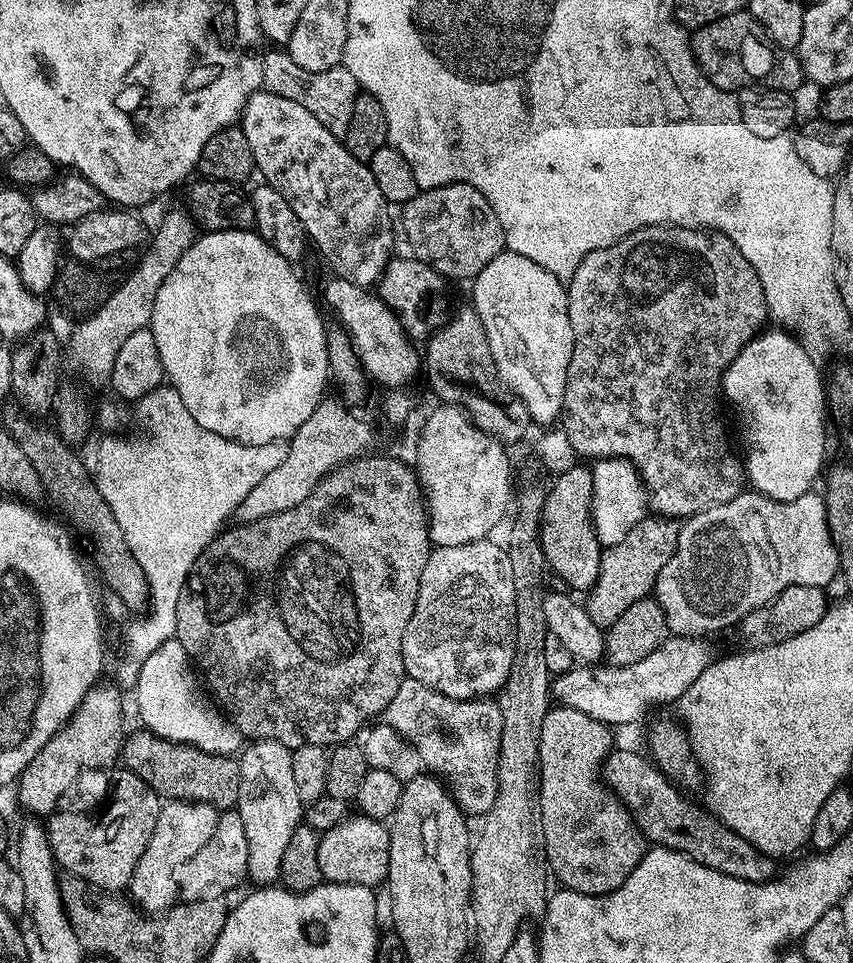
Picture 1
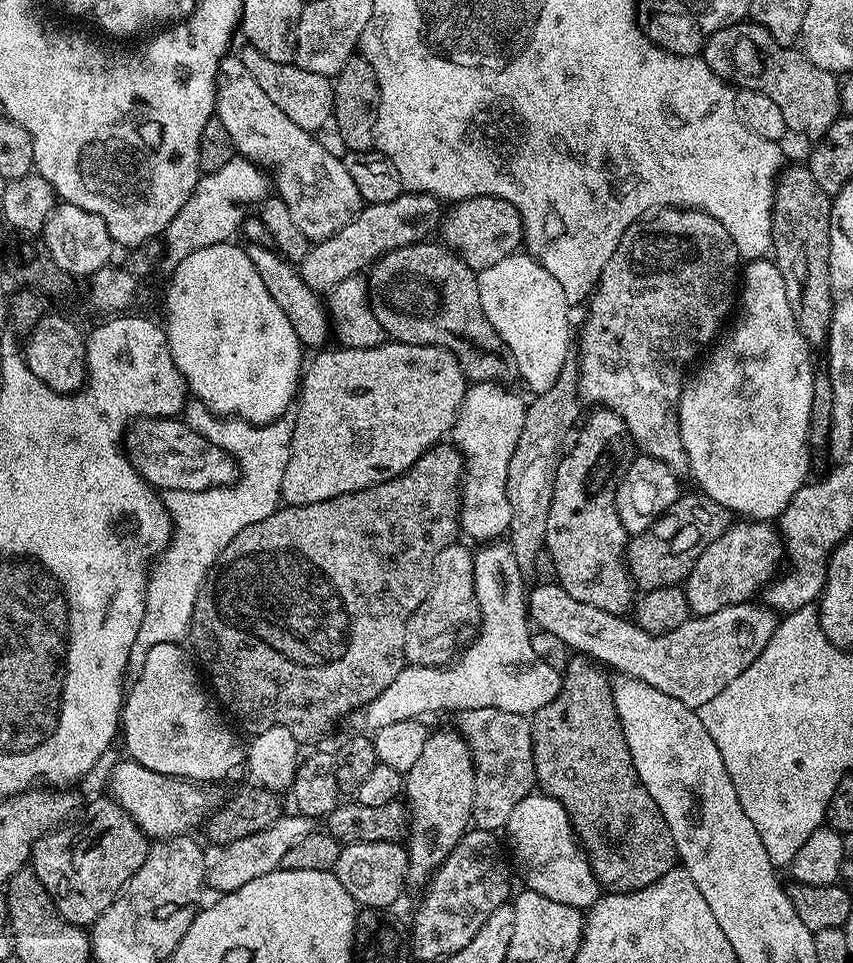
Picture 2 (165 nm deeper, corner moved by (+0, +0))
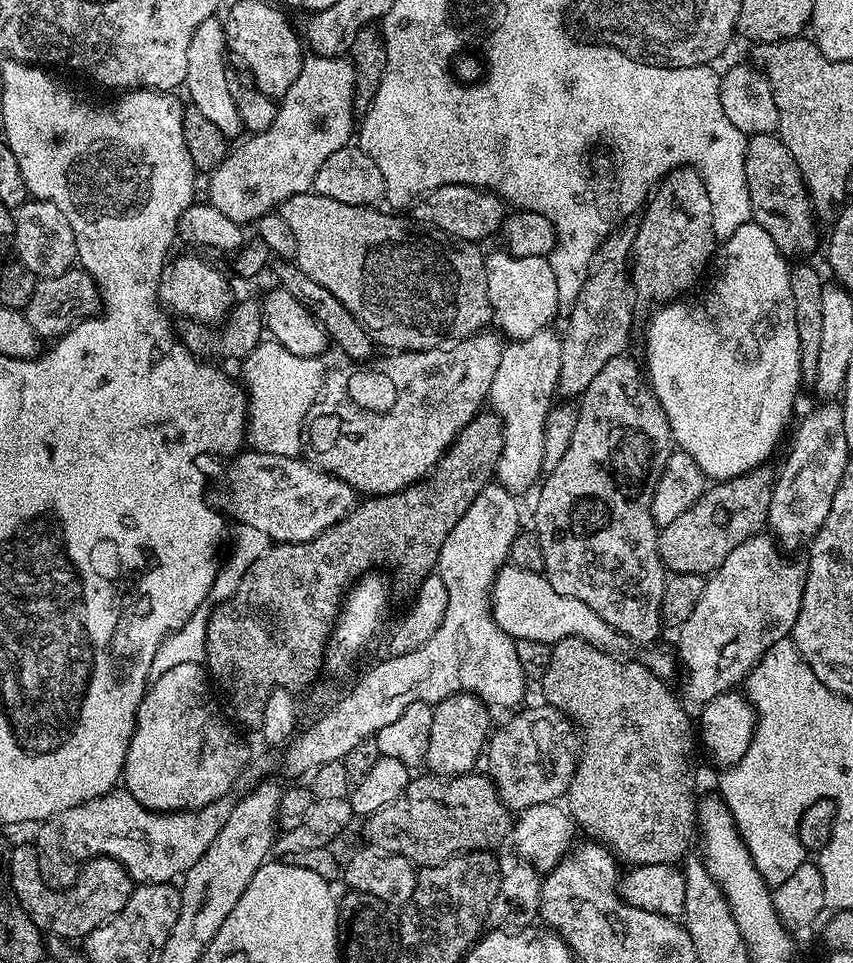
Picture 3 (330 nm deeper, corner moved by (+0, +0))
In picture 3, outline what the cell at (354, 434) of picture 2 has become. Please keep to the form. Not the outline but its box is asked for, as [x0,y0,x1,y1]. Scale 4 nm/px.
[306,330,505,497]

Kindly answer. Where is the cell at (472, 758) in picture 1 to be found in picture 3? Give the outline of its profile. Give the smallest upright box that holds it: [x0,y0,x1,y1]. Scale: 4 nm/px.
[486,702,578,814]

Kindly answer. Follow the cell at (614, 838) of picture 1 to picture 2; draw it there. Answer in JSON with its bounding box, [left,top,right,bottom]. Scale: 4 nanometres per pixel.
[531,655,677,893]

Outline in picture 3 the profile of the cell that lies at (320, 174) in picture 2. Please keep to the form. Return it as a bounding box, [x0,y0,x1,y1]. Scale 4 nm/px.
[184,18,242,138]

